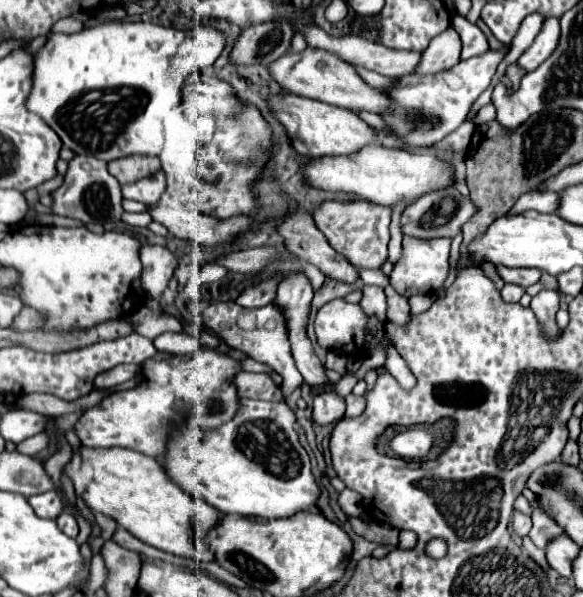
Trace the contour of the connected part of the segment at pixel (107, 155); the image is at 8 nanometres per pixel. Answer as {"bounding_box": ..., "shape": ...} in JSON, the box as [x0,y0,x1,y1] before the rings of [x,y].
{"bounding_box":[27,21,225,162],"shape":[[[106,21],[75,34],[53,32],[33,56],[33,88],[27,96],[29,112],[41,116],[67,148],[75,154],[95,156],[111,162],[117,158],[143,154],[159,156],[163,150],[163,126],[153,104],[159,90],[177,90],[181,106],[181,86],[197,70],[215,64],[225,48],[225,34],[215,26],[199,26],[193,30],[175,30],[151,22]]]}

